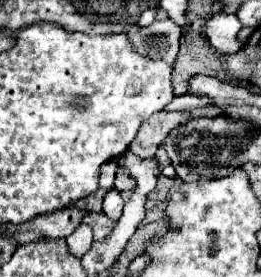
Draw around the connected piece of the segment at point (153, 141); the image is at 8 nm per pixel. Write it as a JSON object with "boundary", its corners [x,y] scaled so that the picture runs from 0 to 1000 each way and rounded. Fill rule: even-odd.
{"boundary":[[[782,383],[782,390],[743,390],[743,397],[713,397],[713,404],[605,404],[590,419],[575,419],[529,469],[521,498],[506,505],[498,534],[521,563],[536,570],[582,570],[598,534],[628,513],[636,484],[674,462],[690,440],[705,440],[728,419],[851,419],[851,397],[812,390],[812,383]]]}

